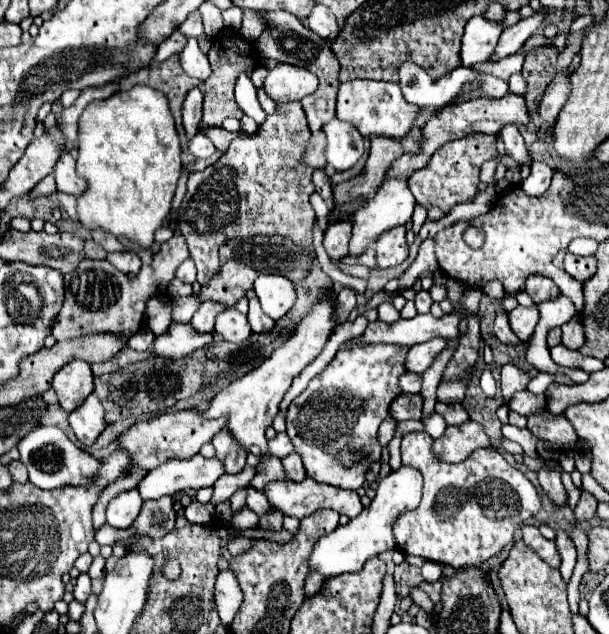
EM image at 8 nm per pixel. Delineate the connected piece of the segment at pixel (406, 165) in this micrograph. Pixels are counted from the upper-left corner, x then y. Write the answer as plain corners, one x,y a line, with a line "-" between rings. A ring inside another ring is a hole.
506,95
502,99
478,97
478,99
458,101
454,105
448,105
442,111
438,111
436,115
432,115
432,119
428,119
428,123
422,127
420,151
416,155
404,153
400,159
396,159
396,163
392,163
392,167
386,173
386,181
392,179
392,177
404,177
404,179
408,179
414,171
426,167
426,163
434,155
434,151
440,149
444,143
462,139
462,137
466,137
466,135
470,135
474,131
482,131
486,135
498,135
500,127
506,125
506,123
528,123
526,105
524,105
524,97
522,95

